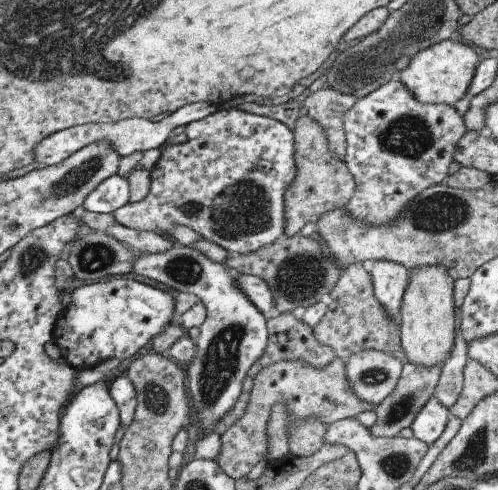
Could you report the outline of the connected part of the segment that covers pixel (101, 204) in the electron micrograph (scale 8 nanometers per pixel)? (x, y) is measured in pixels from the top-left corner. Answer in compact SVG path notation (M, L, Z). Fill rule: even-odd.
M118 174L105 179L84 200L84 209L96 213L111 213L129 203L129 183Z

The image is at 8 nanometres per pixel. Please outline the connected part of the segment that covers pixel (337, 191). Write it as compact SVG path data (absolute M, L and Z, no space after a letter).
M307 115L298 118L293 138L296 177L284 194L284 215L287 215L287 225L283 229L283 234L286 237L294 237L308 222L316 223L323 213L346 207L356 187L345 162L330 149L326 132L320 124Z

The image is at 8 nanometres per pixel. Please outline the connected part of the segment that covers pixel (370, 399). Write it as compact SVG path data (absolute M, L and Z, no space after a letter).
M364 350L345 359L345 380L357 400L376 407L395 390L402 364L398 355Z

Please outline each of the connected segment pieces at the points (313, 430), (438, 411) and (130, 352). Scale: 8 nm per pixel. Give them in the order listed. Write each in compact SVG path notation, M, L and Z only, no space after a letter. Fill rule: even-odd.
M305 419L297 421L288 430L289 453L294 457L308 457L324 446L323 437L330 425L324 425L321 419Z
M431 397L412 422L410 430L416 439L432 446L442 434L451 417L449 410L442 407L435 397Z
M120 275L80 286L70 292L69 298L69 303L62 308L62 313L56 318L52 334L53 342L61 351L61 357L69 366L78 370L97 366L113 357L120 360L132 358L148 340L158 336L172 322L175 310L174 298L168 292Z

